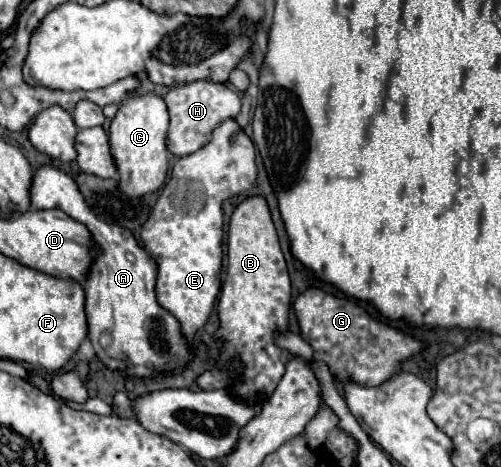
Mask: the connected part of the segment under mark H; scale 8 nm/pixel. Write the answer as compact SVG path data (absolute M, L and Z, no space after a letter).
M194 81L186 85L176 85L164 97L170 111L170 131L168 131L168 151L176 157L190 155L202 149L210 139L214 127L226 119L236 119L240 113L240 97L224 83Z

